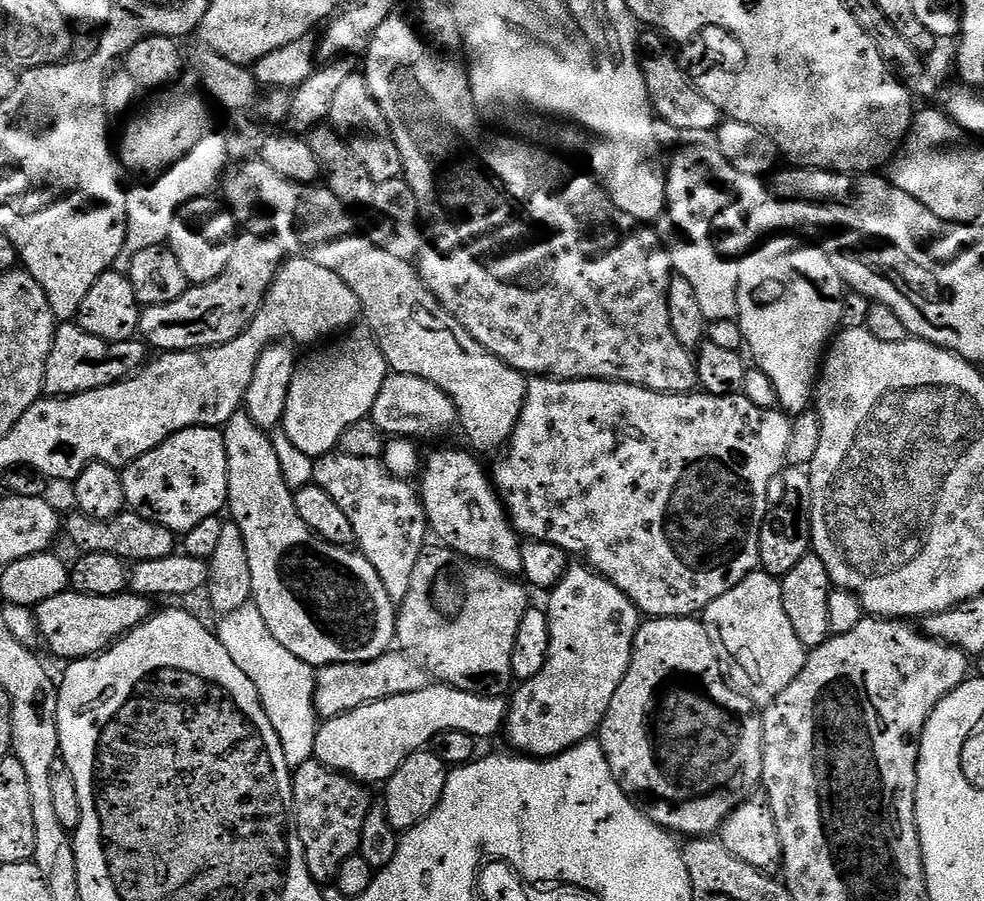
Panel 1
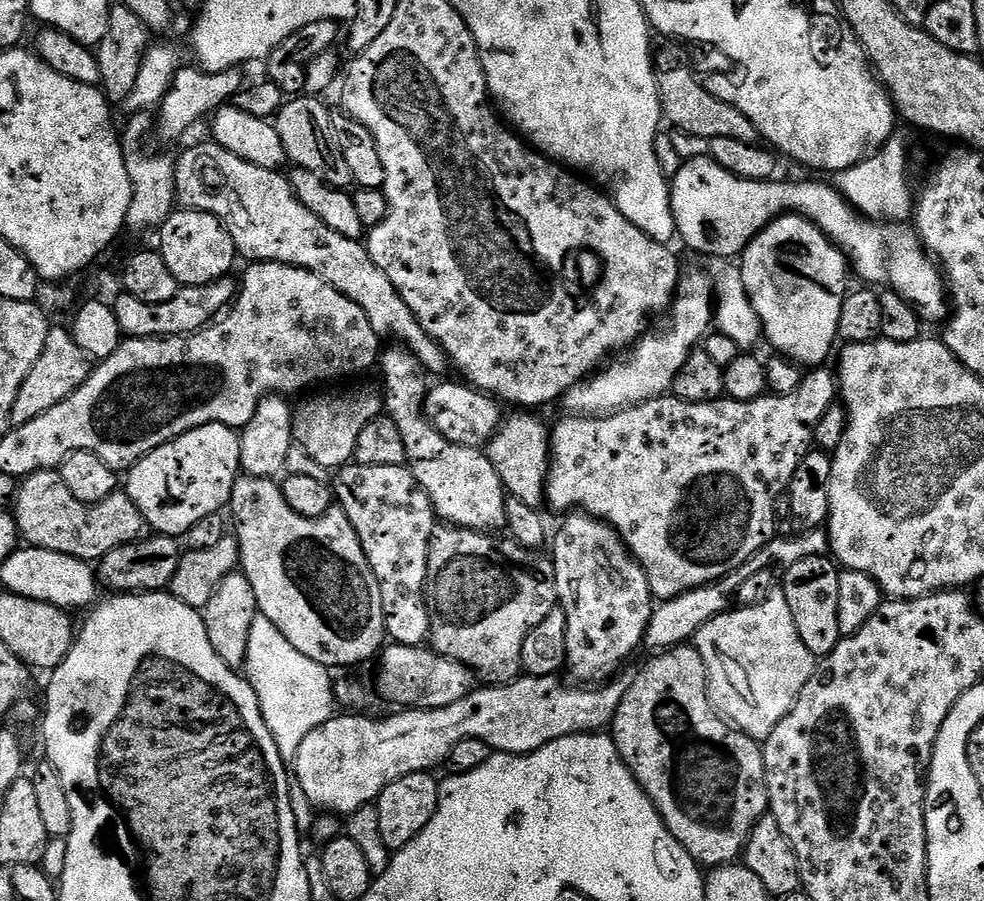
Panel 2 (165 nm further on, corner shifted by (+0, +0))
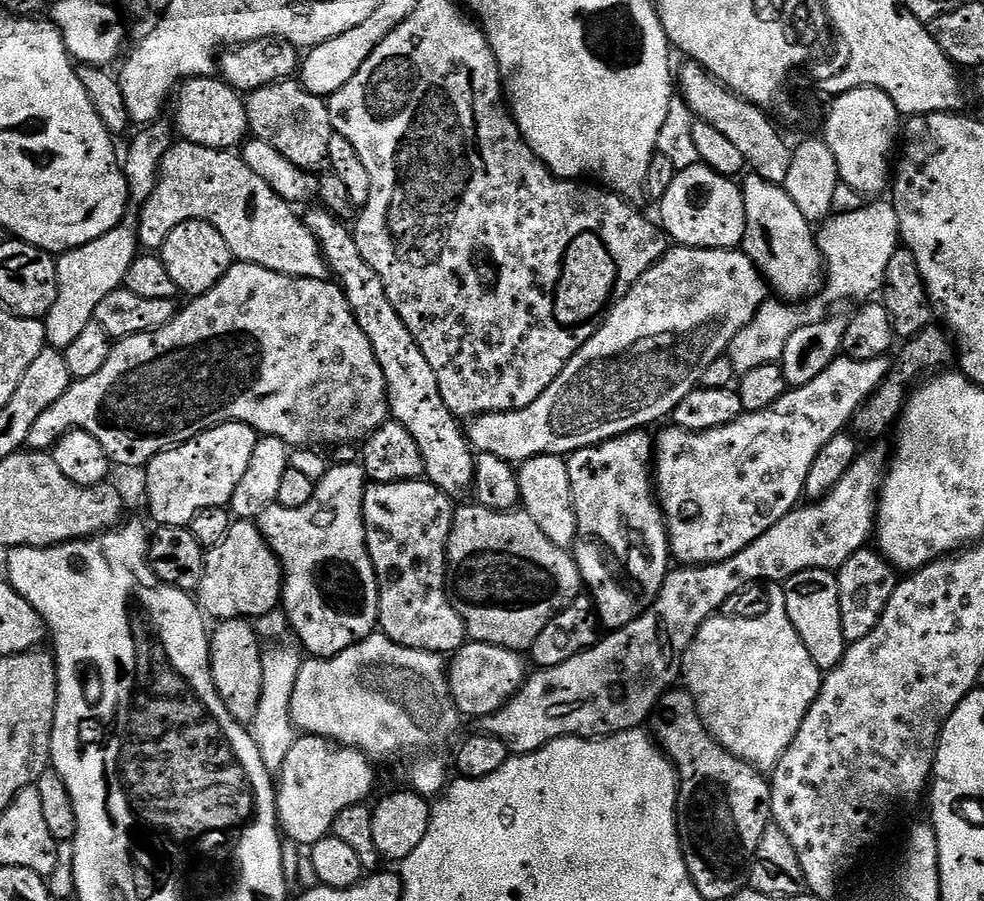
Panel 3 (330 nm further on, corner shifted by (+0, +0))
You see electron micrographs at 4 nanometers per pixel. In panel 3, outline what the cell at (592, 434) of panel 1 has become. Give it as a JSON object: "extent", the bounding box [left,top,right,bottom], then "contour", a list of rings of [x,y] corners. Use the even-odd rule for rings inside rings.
{"extent":[654,355,894,566],"contour":[[[841,355],[832,360],[830,366],[826,366],[826,370],[822,370],[822,374],[818,374],[818,378],[814,378],[814,382],[806,382],[806,386],[785,392],[782,398],[778,398],[778,402],[774,402],[774,406],[770,406],[766,410],[745,412],[734,422],[705,432],[691,432],[685,428],[668,426],[661,436],[657,435],[654,440],[654,487],[664,513],[664,523],[668,525],[668,546],[671,555],[675,559],[677,556],[680,559],[679,563],[684,566],[717,564],[746,550],[746,546],[750,546],[750,542],[762,538],[762,534],[766,534],[766,530],[770,530],[770,526],[774,526],[782,518],[786,518],[786,514],[790,514],[793,508],[801,503],[806,486],[806,474],[810,474],[810,466],[814,462],[814,458],[818,458],[818,450],[822,450],[822,446],[826,446],[826,442],[830,442],[830,438],[834,438],[851,425],[852,416],[858,410],[858,406],[862,406],[865,400],[874,395],[876,389],[880,387],[880,383],[892,371],[894,364],[893,361],[890,361],[888,356],[879,356],[869,360],[851,360],[848,356]]]}

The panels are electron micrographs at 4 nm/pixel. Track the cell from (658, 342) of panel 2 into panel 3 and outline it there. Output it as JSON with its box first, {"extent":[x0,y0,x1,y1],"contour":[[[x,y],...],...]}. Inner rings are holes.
{"extent":[466,247,770,466],"contour":[[[673,247],[653,268],[646,270],[646,274],[642,274],[642,278],[638,278],[638,282],[633,288],[629,288],[619,297],[620,301],[613,308],[611,305],[607,309],[606,315],[596,332],[580,347],[578,354],[574,354],[574,358],[570,358],[570,362],[564,364],[562,374],[558,374],[558,378],[554,378],[554,382],[550,382],[550,386],[546,390],[542,390],[542,394],[538,394],[538,398],[534,398],[534,402],[530,402],[530,406],[513,412],[487,412],[469,419],[466,424],[468,443],[477,453],[495,454],[496,457],[516,466],[535,456],[563,456],[567,458],[573,452],[582,450],[586,446],[600,444],[603,440],[621,436],[623,432],[647,429],[652,426],[648,424],[654,423],[655,420],[660,420],[663,416],[664,419],[671,417],[673,410],[678,406],[678,402],[682,402],[682,398],[686,398],[686,394],[690,394],[698,387],[702,378],[702,370],[706,370],[706,366],[710,366],[710,362],[714,362],[714,358],[727,353],[730,342],[734,342],[734,334],[738,334],[738,330],[742,330],[750,323],[753,314],[769,298],[770,285],[768,281],[752,265],[752,259],[743,250]]]}

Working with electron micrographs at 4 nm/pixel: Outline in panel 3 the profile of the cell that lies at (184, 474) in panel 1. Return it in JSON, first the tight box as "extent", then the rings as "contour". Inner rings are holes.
{"extent":[143,420,258,526],"contour":[[[231,420],[229,424],[214,426],[185,444],[177,444],[175,448],[167,448],[157,454],[143,473],[148,508],[157,520],[155,523],[160,526],[188,526],[194,514],[198,514],[198,510],[206,510],[206,506],[231,505],[234,490],[238,490],[238,482],[242,482],[242,474],[246,474],[246,466],[250,466],[257,439],[258,433],[249,424]]]}

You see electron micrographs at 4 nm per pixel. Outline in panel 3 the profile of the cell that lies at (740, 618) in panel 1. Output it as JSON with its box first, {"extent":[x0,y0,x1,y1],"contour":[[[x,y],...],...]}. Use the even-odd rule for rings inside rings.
{"extent":[682,599,822,774],"contour":[[[783,599],[776,601],[761,616],[724,616],[717,614],[708,619],[694,634],[684,655],[682,680],[686,691],[694,698],[698,714],[706,730],[727,752],[753,764],[761,772],[768,774],[786,754],[790,742],[802,726],[802,718],[818,698],[822,683],[822,673],[814,666],[814,658],[806,651],[790,614],[786,614]]]}

